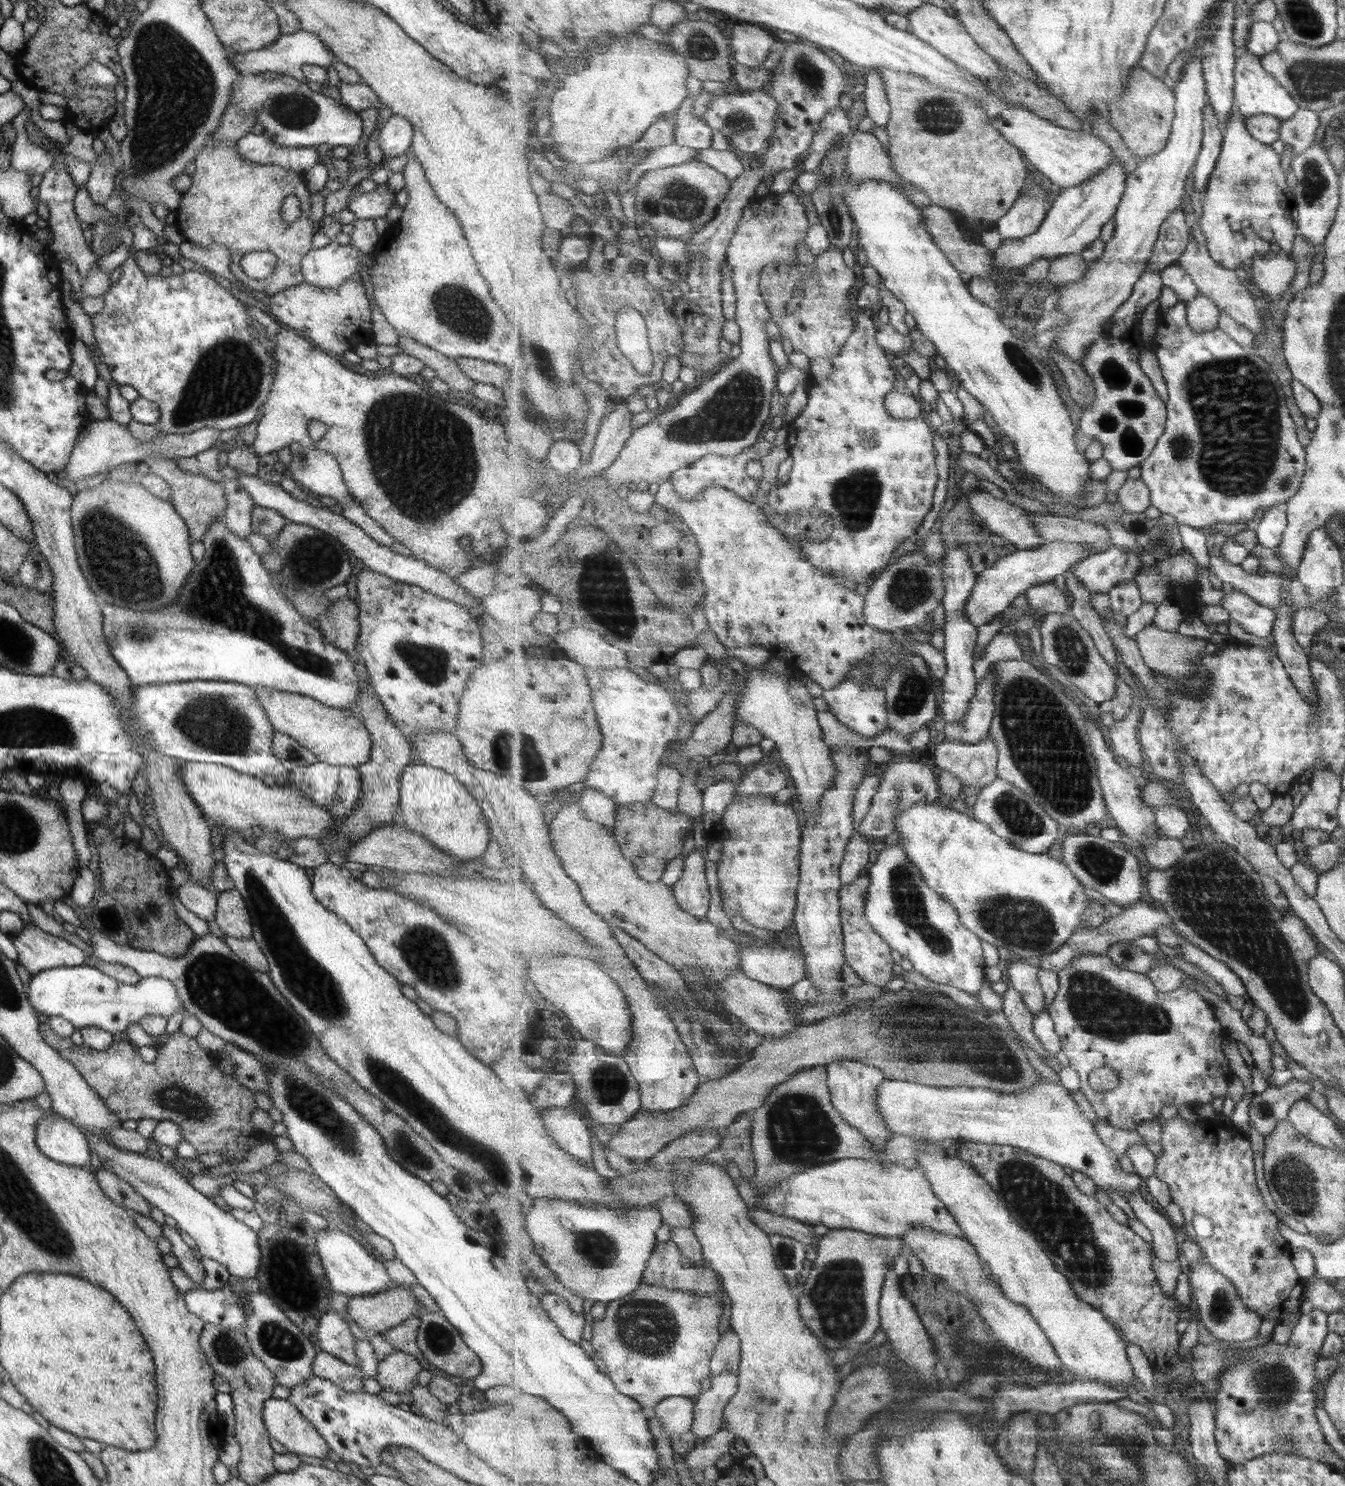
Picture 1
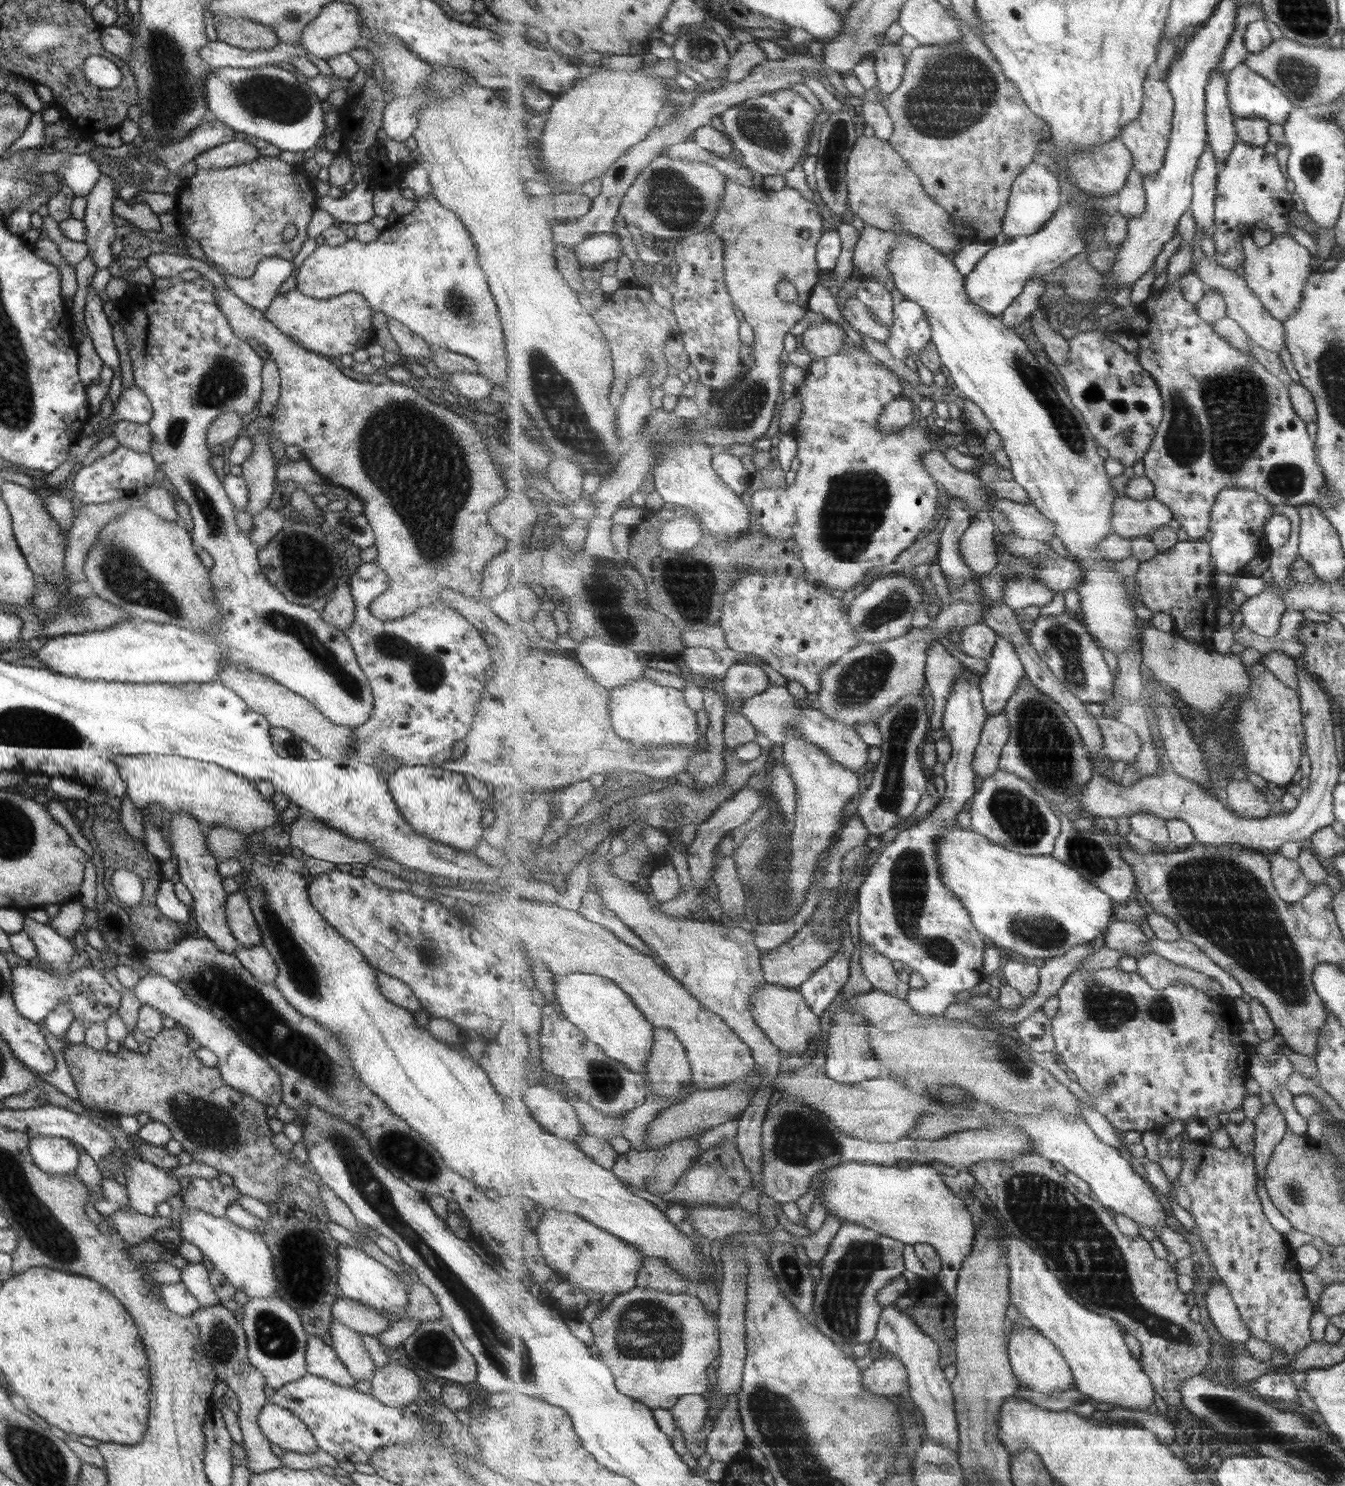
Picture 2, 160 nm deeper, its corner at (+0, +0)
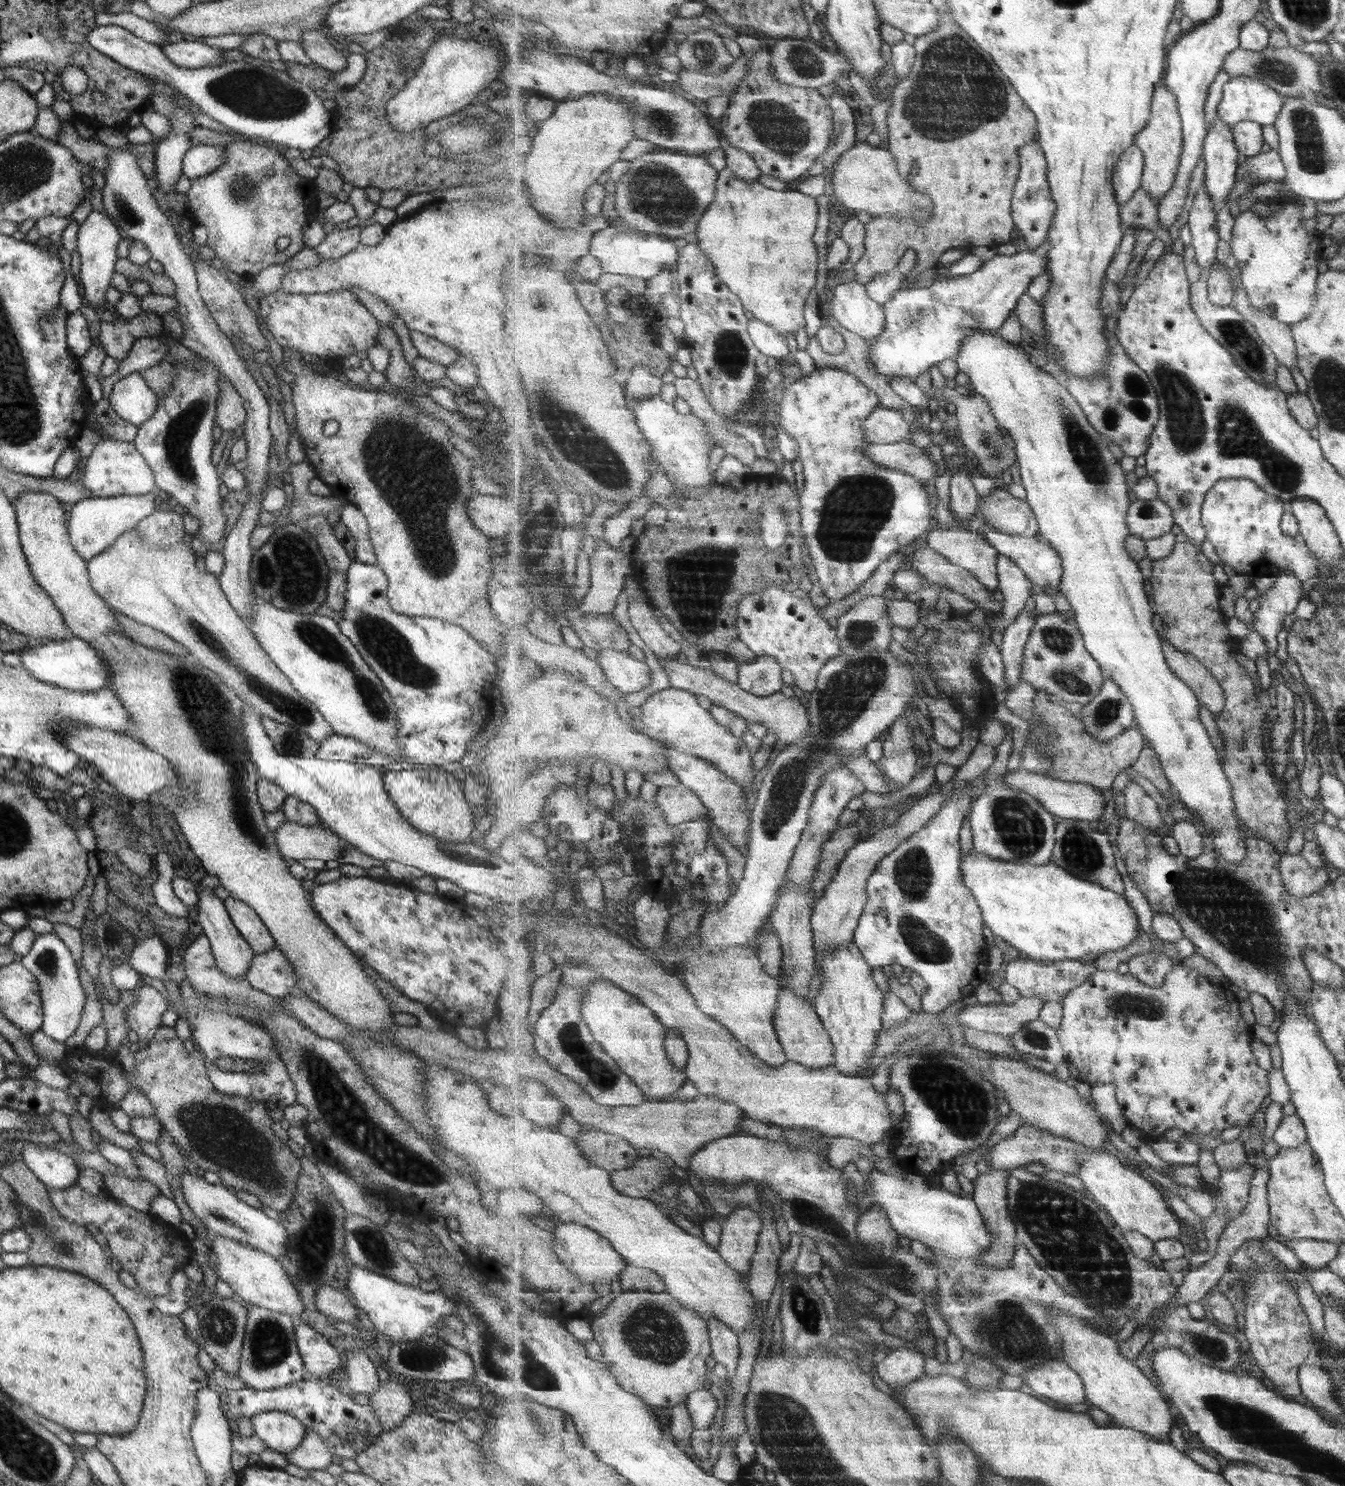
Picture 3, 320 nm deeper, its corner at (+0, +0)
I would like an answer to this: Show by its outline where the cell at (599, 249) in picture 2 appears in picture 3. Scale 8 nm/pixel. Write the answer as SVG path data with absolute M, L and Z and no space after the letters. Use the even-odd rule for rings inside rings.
M624 226L605 228L599 230L591 242L590 253L601 262L605 273L625 275L638 280L655 278L663 268L668 267L670 271L679 260L679 249L681 242L672 240L661 234L653 234L634 231Z

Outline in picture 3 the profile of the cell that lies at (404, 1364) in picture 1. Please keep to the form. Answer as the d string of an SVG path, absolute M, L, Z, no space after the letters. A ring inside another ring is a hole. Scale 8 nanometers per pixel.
M391 1377L387 1383L380 1382L379 1388L369 1396L368 1405L378 1420L380 1430L391 1430L399 1426L402 1420L412 1412L412 1396L405 1385L396 1383Z

